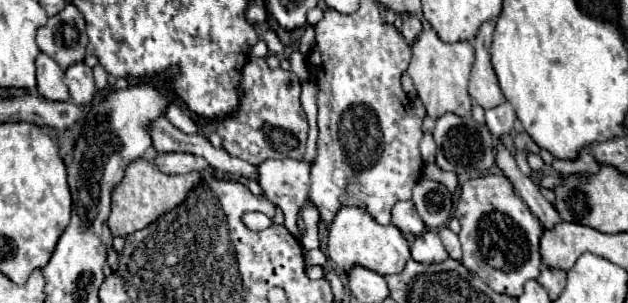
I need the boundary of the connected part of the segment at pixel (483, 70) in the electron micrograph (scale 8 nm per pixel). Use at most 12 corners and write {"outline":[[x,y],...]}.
{"outline":[[494,21],[476,39],[476,61],[468,91],[484,109],[506,101],[490,45]]}

